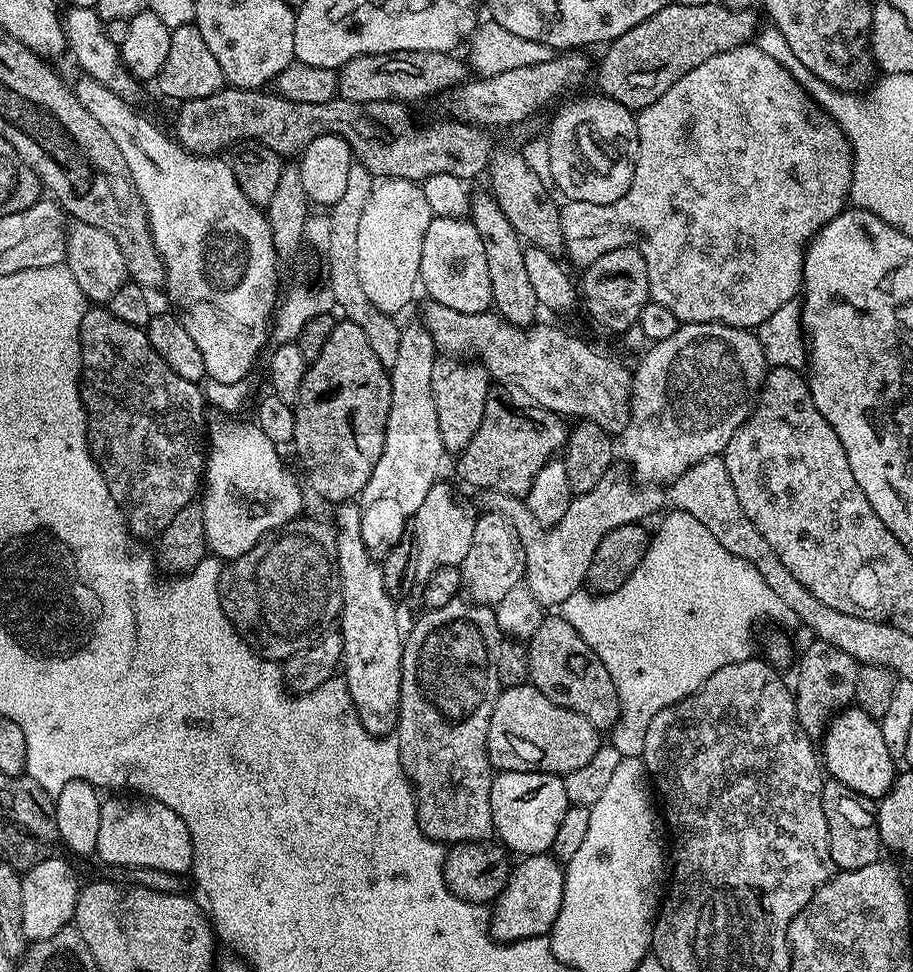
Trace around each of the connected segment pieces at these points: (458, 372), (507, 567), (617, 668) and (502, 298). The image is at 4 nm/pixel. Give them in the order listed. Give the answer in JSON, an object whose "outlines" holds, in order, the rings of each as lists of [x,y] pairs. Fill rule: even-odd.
{"outlines":[[[[437,358],[434,362],[430,370],[430,390],[434,394],[434,410],[438,410],[438,430],[442,434],[445,453],[459,454],[470,442],[470,438],[474,438],[474,430],[478,430],[482,422],[482,410],[486,410],[490,395],[488,384],[488,372],[478,362],[465,362],[460,358]]],[[[495,510],[476,516],[474,542],[466,550],[464,563],[459,565],[462,588],[475,603],[495,606],[514,586],[522,583],[526,576],[526,546],[518,538],[514,526]]],[[[675,510],[667,514],[660,529],[649,539],[638,570],[634,570],[618,590],[603,594],[581,590],[570,594],[558,608],[559,615],[585,640],[586,646],[602,658],[602,666],[606,666],[622,705],[622,725],[628,735],[627,751],[632,754],[643,749],[646,730],[650,722],[654,722],[654,714],[697,692],[706,678],[722,670],[722,666],[753,659],[752,631],[759,616],[777,620],[788,628],[798,624],[794,610],[766,586],[755,566],[730,554],[694,514]]],[[[488,194],[473,195],[470,219],[486,250],[486,266],[490,266],[490,290],[495,311],[501,320],[508,320],[517,326],[531,325],[537,319],[538,303],[523,265],[525,245],[520,235],[516,233],[514,226],[510,226],[510,218],[502,214],[496,200]]]]}

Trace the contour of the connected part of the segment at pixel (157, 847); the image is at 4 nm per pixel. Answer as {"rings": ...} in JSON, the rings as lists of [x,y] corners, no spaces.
{"rings":[[[116,794],[113,800],[105,799],[100,805],[100,817],[98,818],[98,846],[95,855],[100,856],[100,860],[104,864],[113,864],[116,868],[153,868],[156,872],[185,872],[187,873],[192,866],[192,839],[190,838],[190,830],[186,826],[186,822],[182,818],[178,818],[178,814],[174,814],[174,810],[170,810],[170,806],[166,806],[162,802],[151,798],[141,798],[136,794],[127,794],[128,796],[120,796],[124,794]]]}

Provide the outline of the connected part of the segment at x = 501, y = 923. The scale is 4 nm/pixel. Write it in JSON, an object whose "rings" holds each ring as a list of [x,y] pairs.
{"rings":[[[551,854],[525,856],[512,869],[512,877],[506,882],[502,894],[491,905],[488,930],[493,940],[512,944],[535,936],[551,933],[564,893],[565,865]]]}

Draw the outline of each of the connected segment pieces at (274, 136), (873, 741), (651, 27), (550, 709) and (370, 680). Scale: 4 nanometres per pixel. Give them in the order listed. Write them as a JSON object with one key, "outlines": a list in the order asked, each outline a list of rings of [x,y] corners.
{"outlines":[[[[225,86],[219,88],[214,94],[210,94],[206,98],[201,100],[186,100],[179,105],[180,108],[176,112],[176,132],[174,131],[174,139],[184,147],[188,152],[193,152],[195,156],[216,156],[223,148],[228,148],[231,144],[236,144],[239,140],[243,142],[255,142],[257,144],[264,144],[269,147],[270,150],[274,150],[280,157],[289,158],[289,156],[295,157],[297,154],[304,151],[306,146],[310,146],[310,142],[314,142],[314,138],[322,138],[323,136],[337,136],[342,138],[350,146],[350,150],[353,152],[355,159],[359,163],[363,164],[373,177],[376,178],[391,178],[393,180],[415,180],[417,182],[423,182],[426,178],[430,178],[434,174],[454,174],[454,178],[462,178],[463,180],[472,182],[475,181],[476,175],[483,173],[488,167],[488,161],[491,160],[494,151],[494,143],[485,129],[475,124],[463,124],[457,120],[450,120],[446,118],[437,119],[437,124],[432,124],[429,128],[424,128],[421,132],[415,132],[412,129],[412,116],[408,113],[409,105],[399,100],[383,100],[382,102],[366,102],[365,104],[359,104],[358,102],[350,102],[349,100],[341,100],[339,98],[331,100],[330,102],[290,102],[285,96],[278,96],[268,90],[257,90],[255,88],[234,88],[231,86]]],[[[849,706],[835,713],[828,721],[822,736],[823,740],[822,764],[827,775],[850,786],[850,790],[854,790],[862,798],[872,802],[879,801],[880,797],[888,793],[896,783],[897,761],[890,754],[890,750],[886,750],[886,742],[882,739],[882,730],[877,717],[866,714],[855,706]]],[[[670,2],[658,14],[638,22],[626,34],[622,34],[616,40],[611,41],[603,49],[604,57],[600,60],[600,65],[595,65],[594,80],[600,87],[598,90],[601,97],[608,97],[622,106],[626,106],[634,114],[639,114],[643,108],[650,106],[650,102],[658,102],[682,74],[690,74],[694,66],[702,66],[706,58],[714,58],[714,54],[729,52],[735,48],[741,48],[743,44],[749,43],[752,37],[758,32],[756,20],[748,13],[748,10],[733,10],[731,7],[713,2],[710,5],[680,5],[677,2]]],[[[525,682],[504,688],[494,702],[486,734],[488,760],[496,772],[552,772],[565,777],[594,758],[602,746],[600,736],[601,729],[595,728],[588,717],[558,706],[531,682]]],[[[345,502],[335,512],[336,572],[340,576],[342,594],[338,617],[338,631],[344,643],[342,679],[350,690],[362,726],[366,726],[372,736],[383,736],[395,729],[398,719],[404,649],[402,628],[400,632],[400,620],[392,605],[394,597],[382,582],[377,557],[369,552],[366,542],[362,542],[359,503]]]]}

